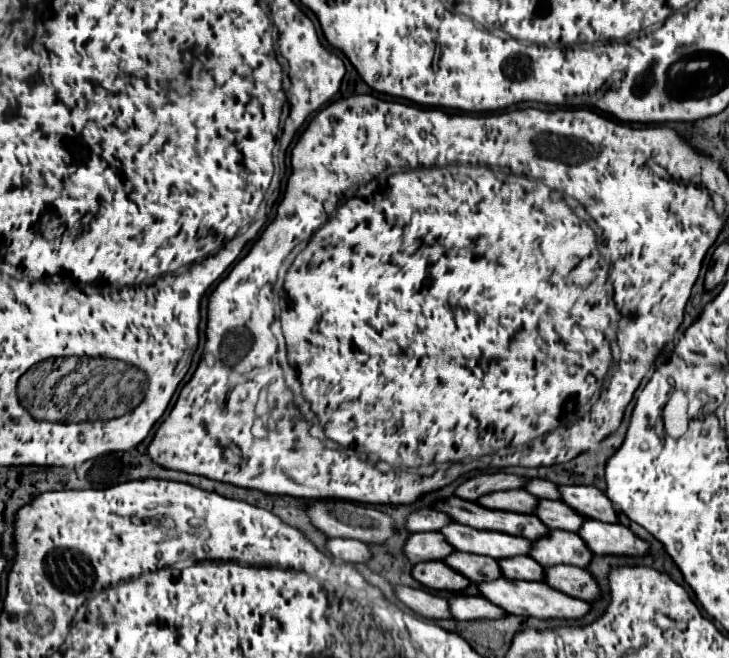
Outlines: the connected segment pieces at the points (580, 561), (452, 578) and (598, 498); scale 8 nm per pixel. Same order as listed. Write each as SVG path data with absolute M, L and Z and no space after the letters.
M550 531L548 537L532 541L532 559L536 559L542 567L552 565L576 565L586 569L592 561L592 551L588 551L588 545L576 537L576 533L568 531Z
M444 561L418 563L418 565L414 565L412 575L422 585L426 585L428 589L434 589L434 591L458 593L470 585L470 581L462 573L456 573L452 567L444 565Z
M564 485L560 487L562 501L586 517L596 517L600 521L618 523L618 515L610 499L596 487L584 485Z

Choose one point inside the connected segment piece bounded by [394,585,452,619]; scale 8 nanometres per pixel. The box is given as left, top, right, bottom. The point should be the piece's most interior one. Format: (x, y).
(430, 606)

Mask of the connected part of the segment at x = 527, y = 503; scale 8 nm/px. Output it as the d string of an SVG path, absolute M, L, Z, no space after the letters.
M524 489L490 493L490 495L478 499L478 503L480 503L482 507L500 509L500 511L514 511L514 513L524 513L524 515L536 511L536 501L540 501L540 499L528 495Z

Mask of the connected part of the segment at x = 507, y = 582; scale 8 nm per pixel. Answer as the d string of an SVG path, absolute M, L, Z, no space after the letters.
M500 577L496 581L486 581L478 585L482 595L502 607L506 613L512 615L522 615L522 617L536 617L536 619L566 619L566 621L578 621L582 619L588 611L590 605L586 601L568 597L566 593L560 593L552 589L550 585L542 581L512 581L506 577Z

